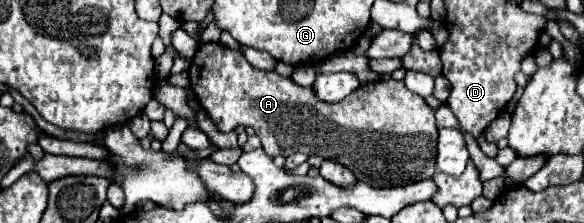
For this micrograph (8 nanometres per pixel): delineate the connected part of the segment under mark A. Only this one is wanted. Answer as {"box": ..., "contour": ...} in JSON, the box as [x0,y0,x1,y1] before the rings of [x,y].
{"box":[190,42,438,188],"contour":[[[202,42],[192,58],[190,66],[190,88],[194,90],[200,106],[214,122],[220,132],[232,132],[236,126],[256,128],[256,136],[262,140],[264,152],[268,156],[290,156],[296,152],[320,154],[322,158],[336,160],[350,168],[358,180],[364,180],[376,188],[404,186],[432,178],[436,172],[436,140],[438,128],[434,120],[434,110],[428,108],[424,98],[410,92],[404,82],[396,80],[376,80],[360,84],[356,92],[346,96],[336,104],[324,104],[312,96],[310,88],[298,86],[286,78],[278,80],[278,74],[254,68],[238,50],[230,50],[220,42]]]}

